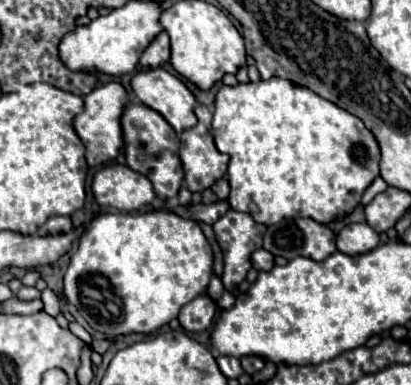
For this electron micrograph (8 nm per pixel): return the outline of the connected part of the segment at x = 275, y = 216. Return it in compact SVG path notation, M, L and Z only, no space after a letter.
M279 77L247 85L239 83L237 87L223 85L215 99L213 139L217 149L231 157L227 171L231 185L227 201L231 209L247 211L263 225L293 217L311 217L317 223L349 217L361 203L363 191L379 175L379 145L359 117L339 109L307 87Z

